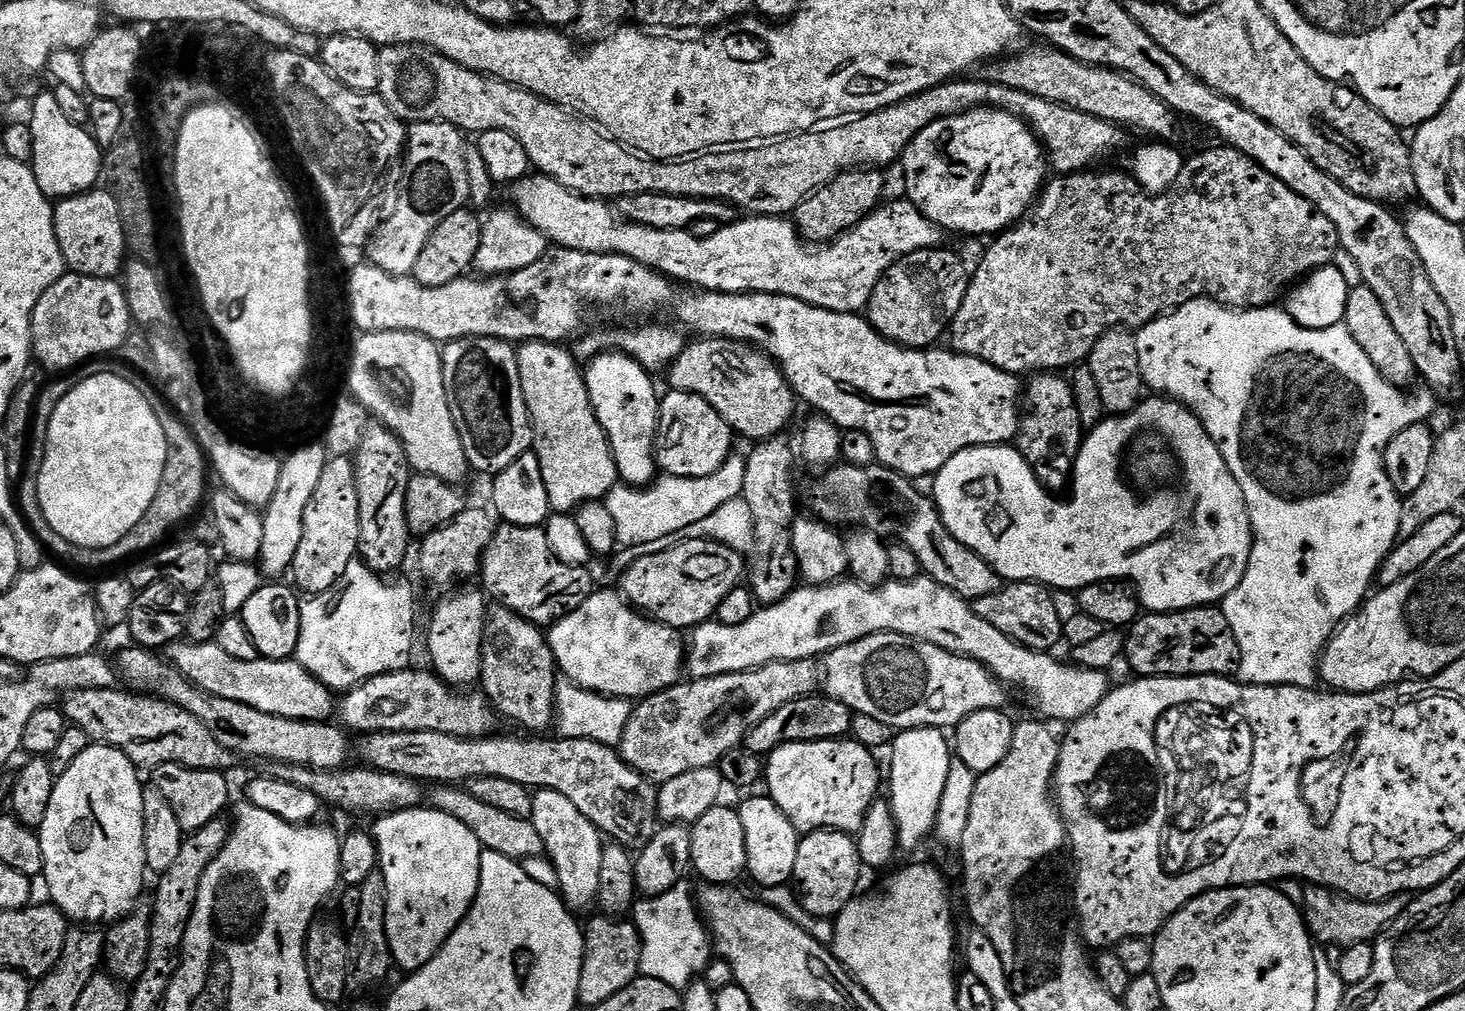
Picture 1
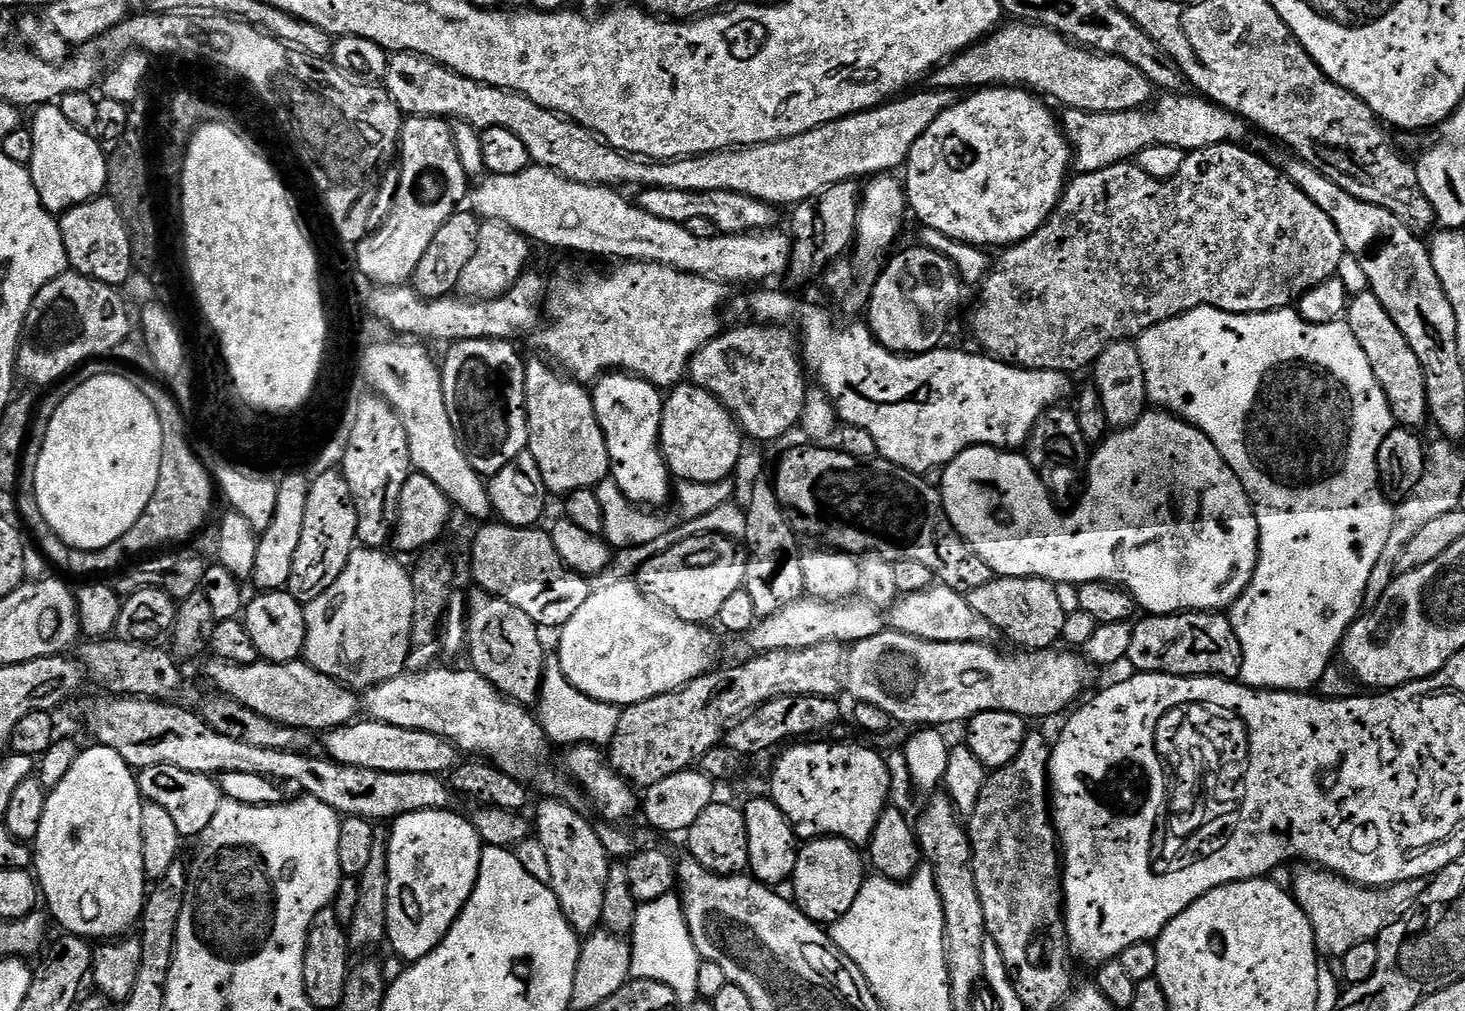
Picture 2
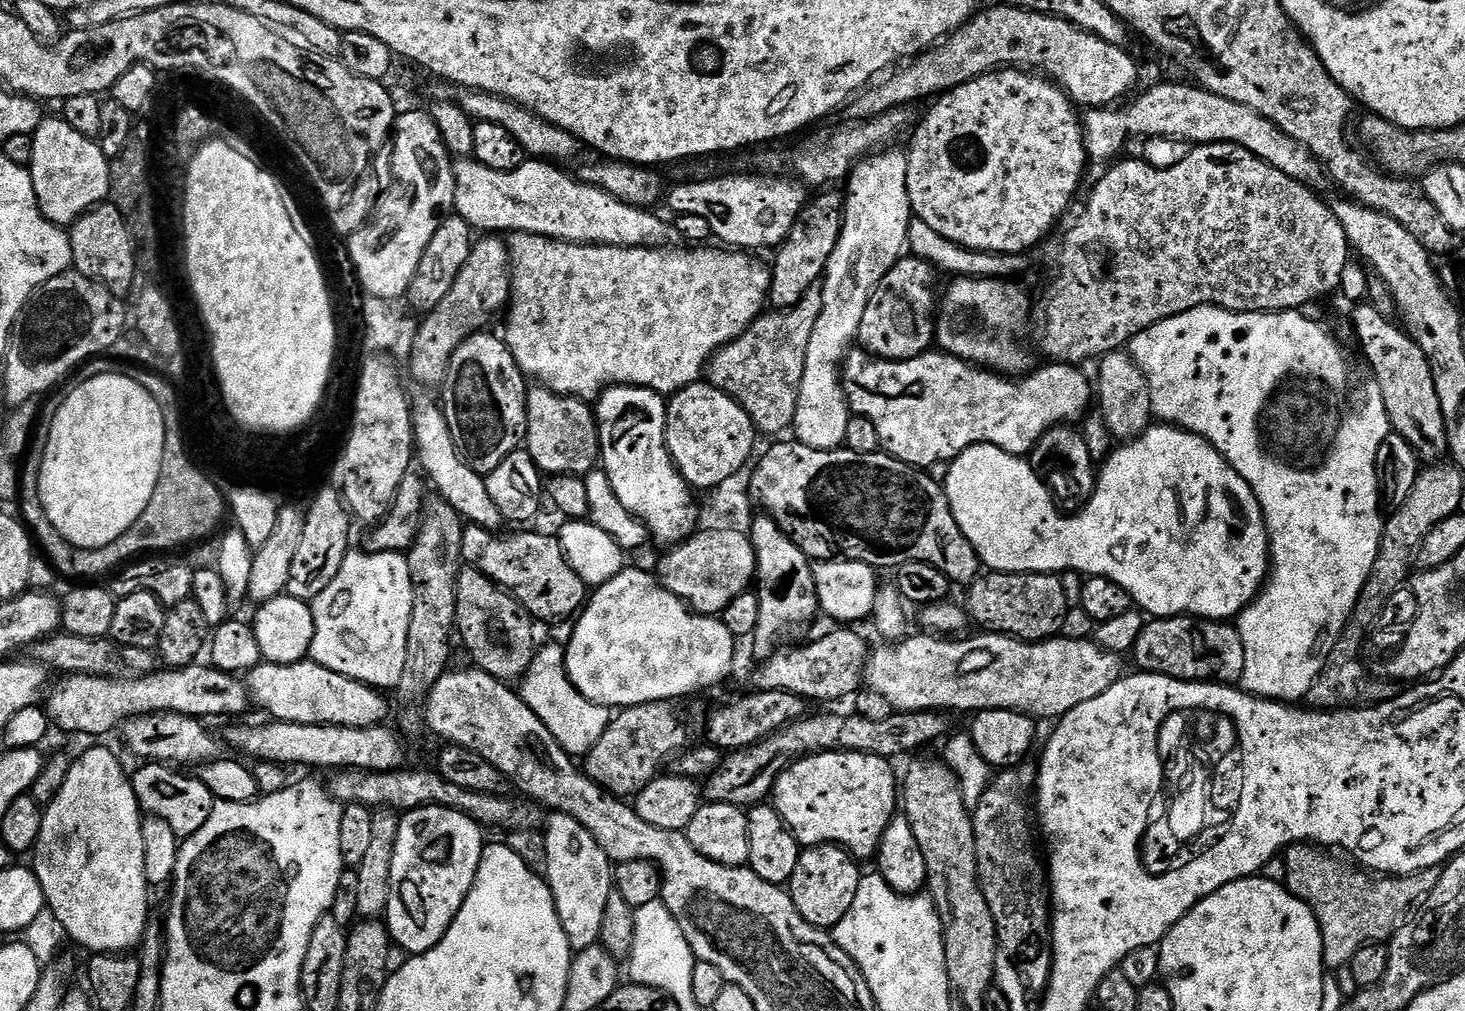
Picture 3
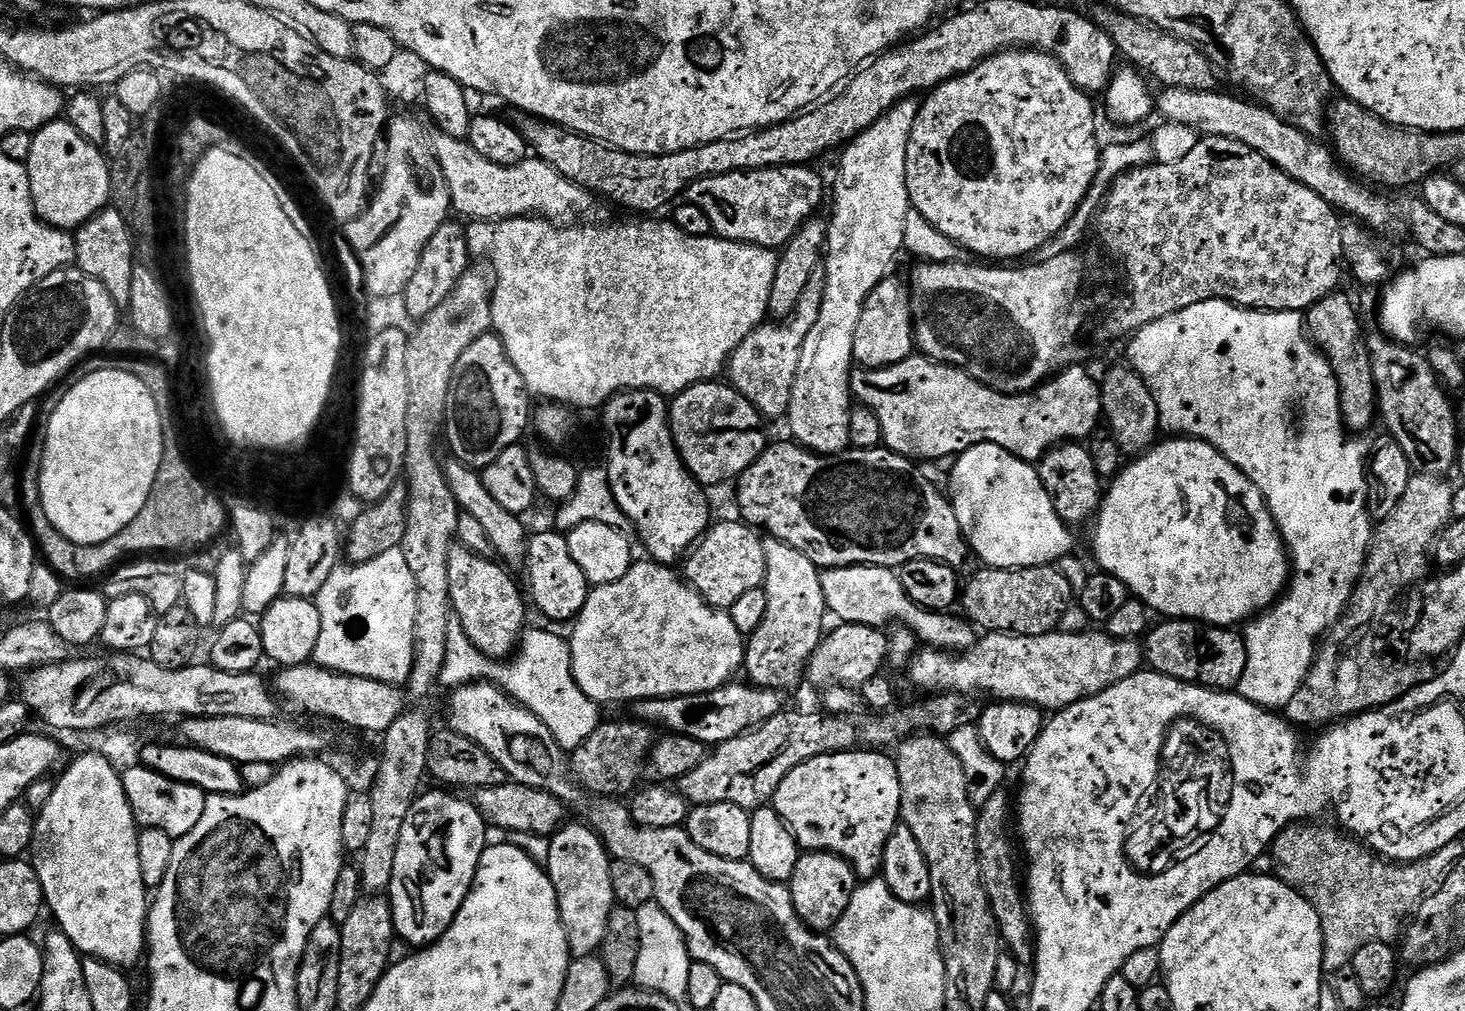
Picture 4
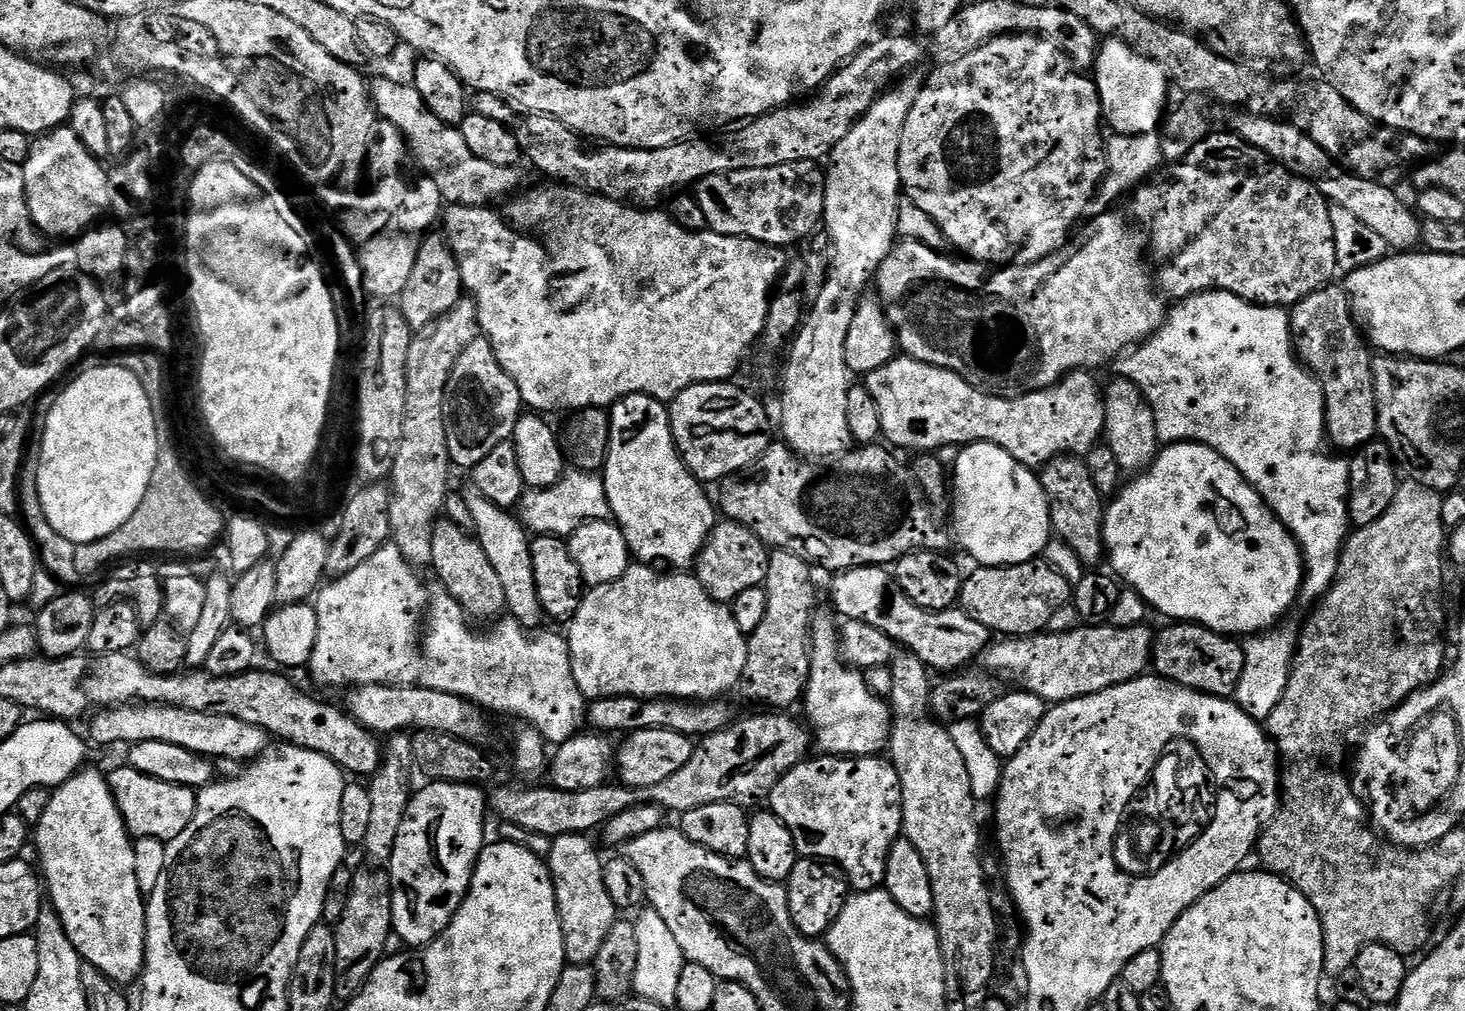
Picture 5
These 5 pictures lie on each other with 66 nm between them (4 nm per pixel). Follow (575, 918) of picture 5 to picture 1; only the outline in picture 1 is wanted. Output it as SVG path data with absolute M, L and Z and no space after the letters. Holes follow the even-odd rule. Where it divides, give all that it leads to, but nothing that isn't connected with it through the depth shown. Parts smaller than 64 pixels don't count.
M541 788L532 797L532 815L530 817L534 830L538 830L538 838L542 838L544 851L548 860L558 870L560 883L559 895L569 909L593 907L598 894L598 877L602 866L602 854L605 841L602 834L566 798L566 794L558 794L549 788Z

